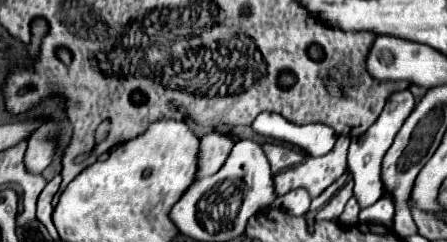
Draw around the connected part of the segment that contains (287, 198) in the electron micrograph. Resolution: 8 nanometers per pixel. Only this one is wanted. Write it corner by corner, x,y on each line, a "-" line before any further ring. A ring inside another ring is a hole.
293,189
287,195
281,195
273,207
283,207
287,213
291,215
305,215
309,211
311,205
311,195
307,193
307,189

